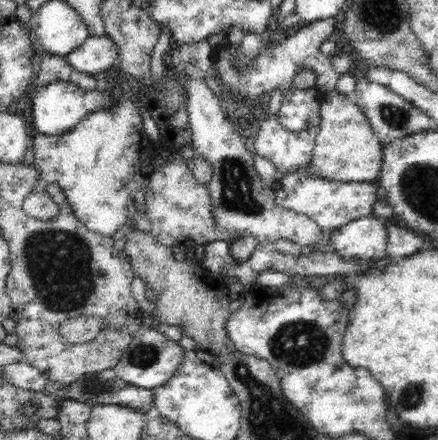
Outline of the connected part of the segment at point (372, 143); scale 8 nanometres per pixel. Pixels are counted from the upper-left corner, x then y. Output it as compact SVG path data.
M335 89L327 92L326 100L321 104L320 124L309 163L310 174L314 178L344 183L375 183L381 173L383 147L370 122L352 99Z

